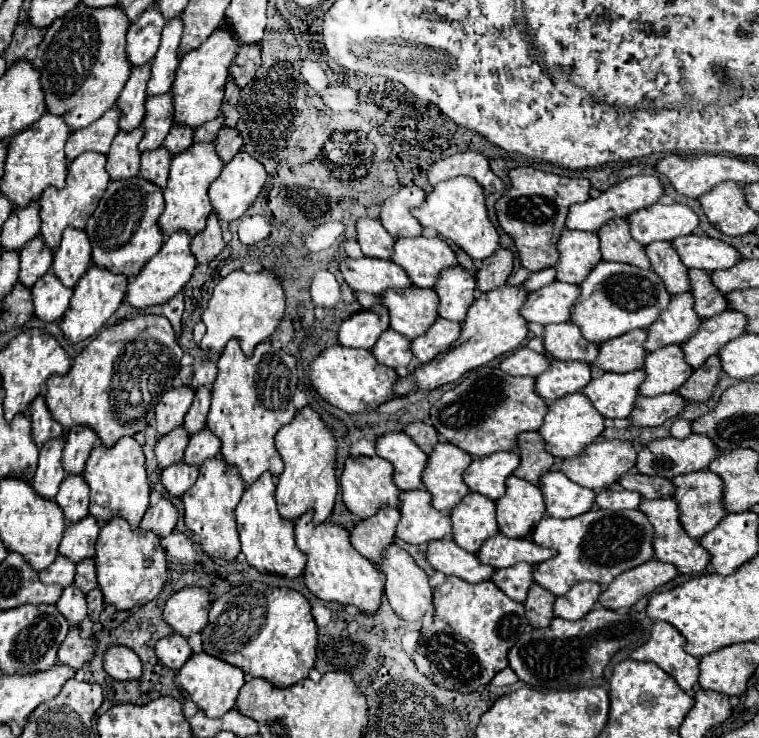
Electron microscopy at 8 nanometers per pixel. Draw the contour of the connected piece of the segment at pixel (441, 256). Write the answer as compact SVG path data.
M426 236L396 238L390 260L402 266L410 282L418 288L432 288L436 274L458 264L452 248L442 238Z

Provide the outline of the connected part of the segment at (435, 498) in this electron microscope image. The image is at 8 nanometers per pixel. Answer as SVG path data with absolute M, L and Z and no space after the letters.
M438 442L438 446L434 446L422 472L422 482L432 496L430 504L436 510L450 512L450 508L470 492L462 482L462 472L470 460L468 454L462 454L462 450L450 446L450 442Z

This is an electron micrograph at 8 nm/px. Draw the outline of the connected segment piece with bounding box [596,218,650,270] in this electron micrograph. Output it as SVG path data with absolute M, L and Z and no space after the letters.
M624 218L608 220L596 234L600 238L602 260L624 262L636 268L646 268L646 270L650 268L650 262L646 262L644 246L630 238L628 222Z

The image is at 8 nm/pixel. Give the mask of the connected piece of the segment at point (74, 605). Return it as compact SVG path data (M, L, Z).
M68 586L64 588L62 598L56 602L56 608L72 628L80 628L86 618L86 596L76 586Z

